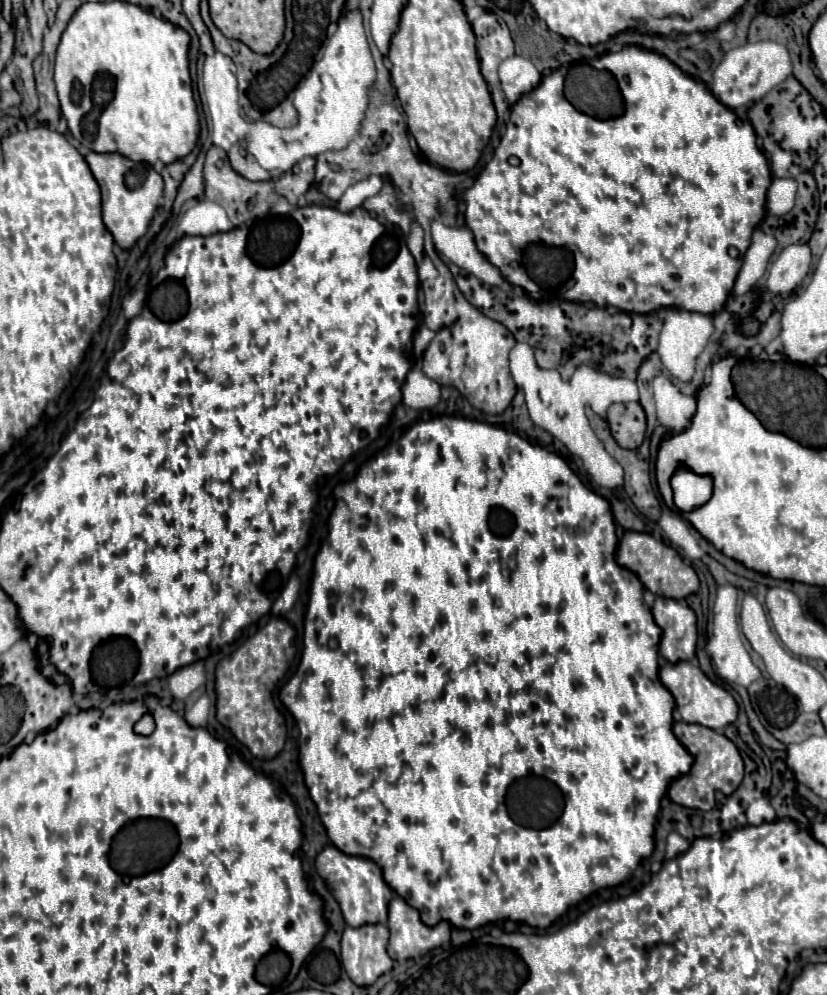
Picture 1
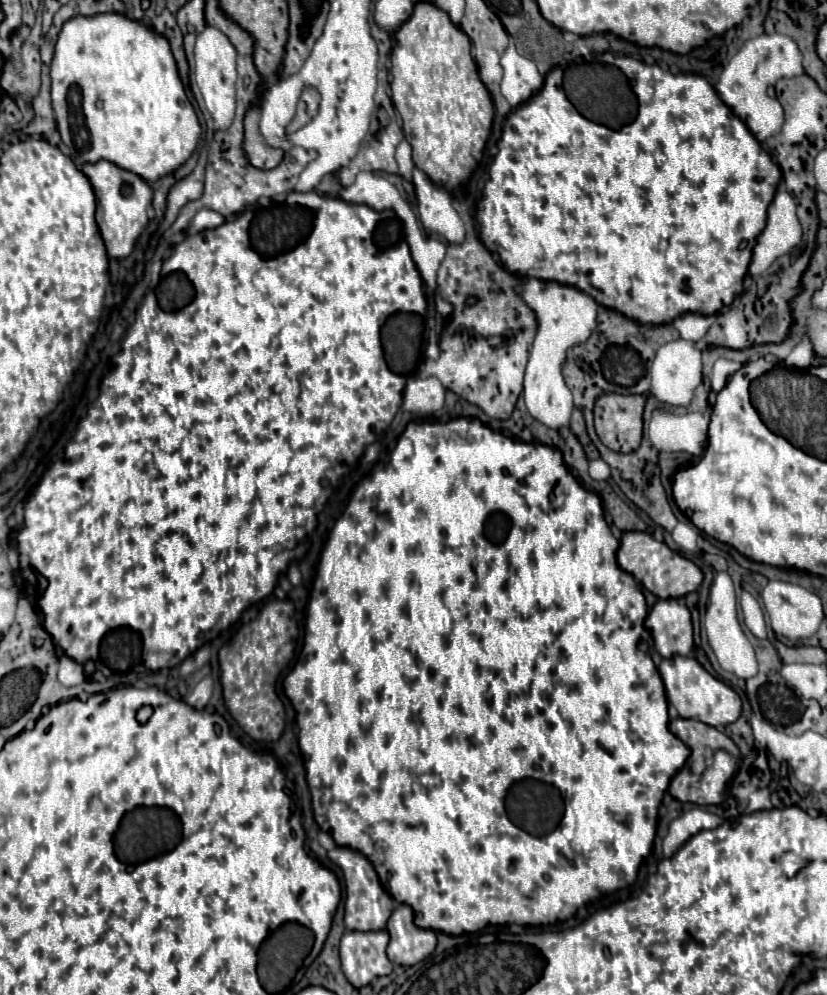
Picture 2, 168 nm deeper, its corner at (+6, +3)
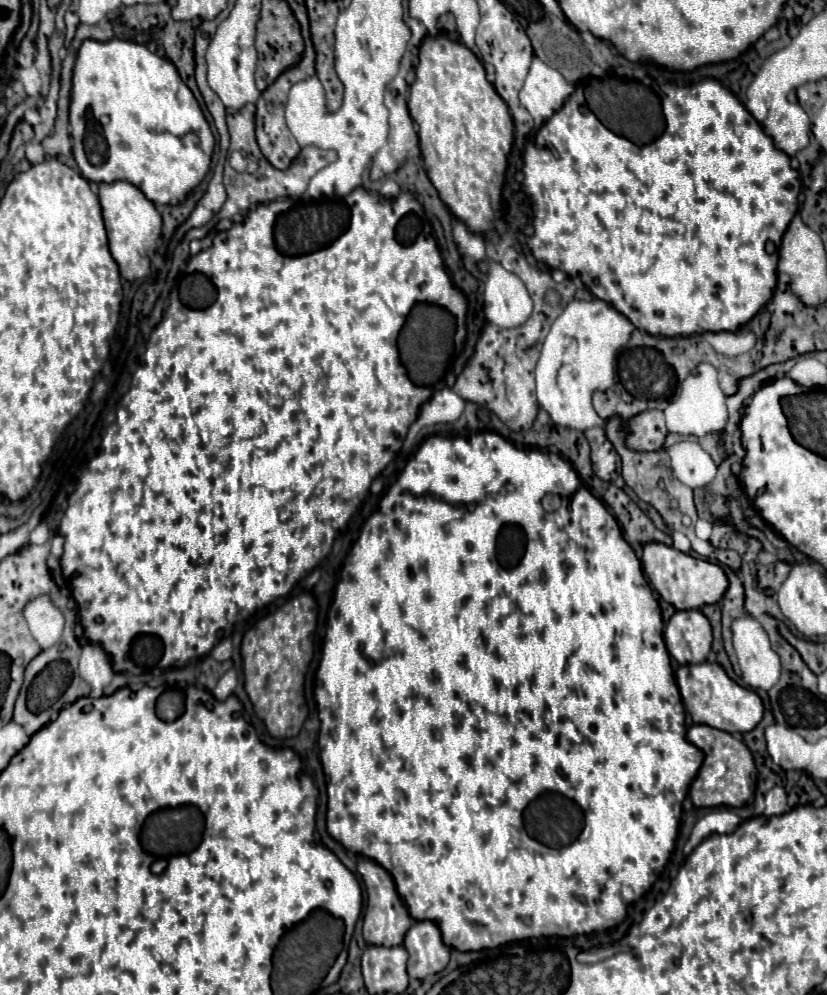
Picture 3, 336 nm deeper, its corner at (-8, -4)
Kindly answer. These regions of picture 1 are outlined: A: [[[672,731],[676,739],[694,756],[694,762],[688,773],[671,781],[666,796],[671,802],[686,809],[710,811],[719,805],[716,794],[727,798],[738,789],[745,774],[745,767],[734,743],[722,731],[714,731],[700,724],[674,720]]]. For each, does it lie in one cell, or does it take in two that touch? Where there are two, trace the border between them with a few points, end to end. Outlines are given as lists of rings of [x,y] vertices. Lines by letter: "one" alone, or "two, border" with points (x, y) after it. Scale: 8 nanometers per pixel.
A: one

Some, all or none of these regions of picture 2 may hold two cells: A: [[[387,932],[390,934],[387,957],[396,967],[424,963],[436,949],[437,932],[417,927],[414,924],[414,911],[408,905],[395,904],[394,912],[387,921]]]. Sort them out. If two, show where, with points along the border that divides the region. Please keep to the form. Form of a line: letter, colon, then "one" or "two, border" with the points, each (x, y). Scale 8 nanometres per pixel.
A: one

